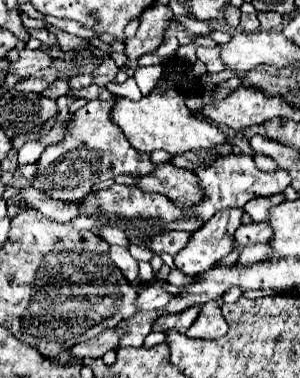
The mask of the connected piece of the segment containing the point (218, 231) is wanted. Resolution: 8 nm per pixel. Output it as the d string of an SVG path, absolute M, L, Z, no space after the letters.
M242 209L218 211L190 237L188 245L174 257L174 265L184 275L198 275L224 259L232 251L232 235L240 227L242 213Z

